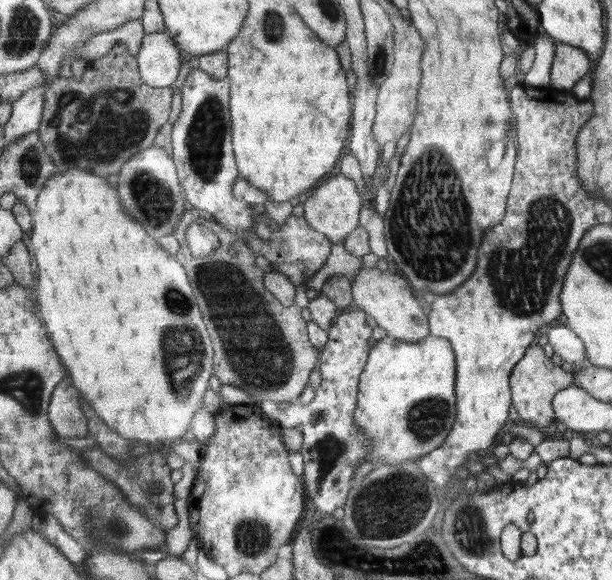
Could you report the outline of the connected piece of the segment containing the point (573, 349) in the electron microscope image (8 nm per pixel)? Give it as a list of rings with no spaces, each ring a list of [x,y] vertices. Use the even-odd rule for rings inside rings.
[[[557,324],[556,327],[548,328],[546,336],[547,344],[552,347],[554,354],[574,366],[572,374],[588,365],[582,341],[566,325]]]

